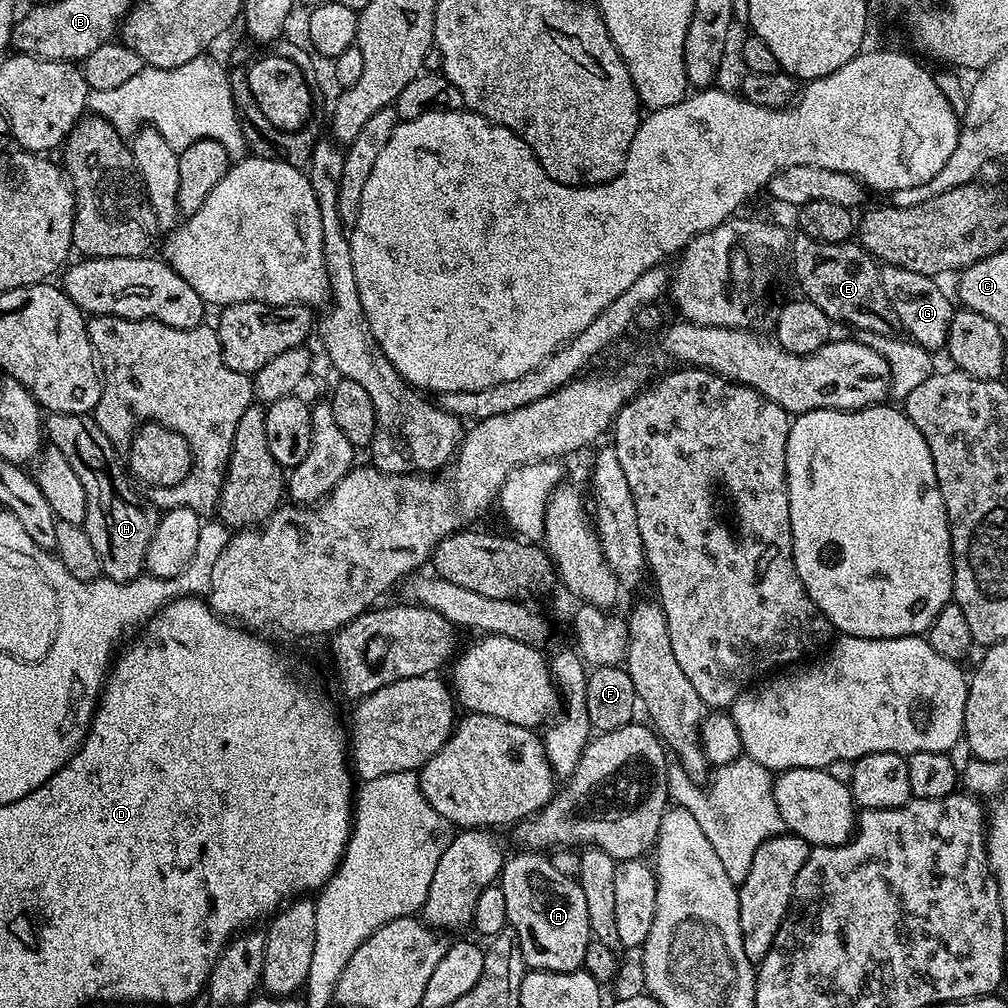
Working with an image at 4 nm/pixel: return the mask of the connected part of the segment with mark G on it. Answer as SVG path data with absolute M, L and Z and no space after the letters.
M892 264L880 268L882 290L886 290L886 298L894 310L899 327L905 328L912 343L920 344L929 352L939 353L948 342L950 318L954 311L953 297L939 288L937 281L926 274L918 274L914 270L896 268Z

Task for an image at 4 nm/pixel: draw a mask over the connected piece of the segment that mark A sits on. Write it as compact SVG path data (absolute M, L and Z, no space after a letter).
M520 850L517 856L509 855L504 861L504 869L501 870L498 877L498 886L502 894L506 894L506 914L508 915L508 927L516 929L516 948L520 953L520 959L529 969L546 970L547 972L574 972L584 967L586 958L586 946L594 939L590 930L590 913L586 910L586 898L582 894L582 886L579 880L561 874L554 870L551 859L547 855L541 854L536 850Z

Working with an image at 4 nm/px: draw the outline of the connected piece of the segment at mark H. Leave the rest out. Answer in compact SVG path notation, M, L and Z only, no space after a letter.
M53 412L43 421L43 431L51 447L66 454L70 470L78 474L82 490L86 490L88 513L82 527L90 534L90 543L100 559L100 571L105 577L119 584L134 580L145 571L146 546L154 538L161 513L156 505L132 489L133 481L116 465L118 454L110 446L110 438L102 434L102 426L88 414Z

